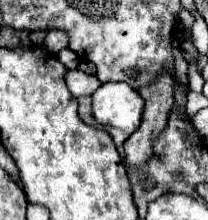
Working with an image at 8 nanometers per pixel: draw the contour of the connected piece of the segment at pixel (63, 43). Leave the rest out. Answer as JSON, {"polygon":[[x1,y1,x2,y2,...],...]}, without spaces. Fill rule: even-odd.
{"polygon":[[51,29,44,40,44,47,51,53,59,53,64,48,68,47,69,39,65,31,59,29]]}

